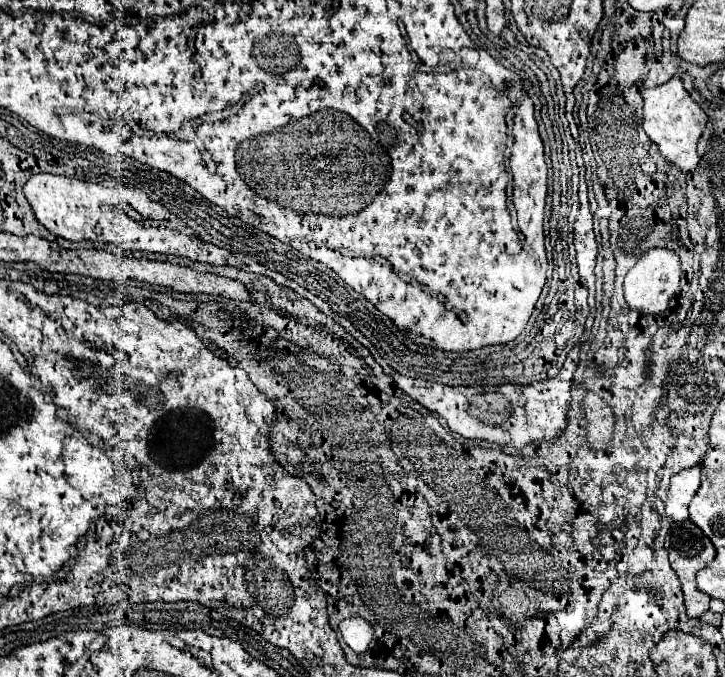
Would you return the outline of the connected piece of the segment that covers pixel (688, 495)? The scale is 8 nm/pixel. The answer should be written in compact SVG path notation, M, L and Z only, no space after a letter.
M700 463L676 473L670 479L670 491L668 491L668 499L666 499L666 515L672 521L682 523L688 519L688 505L690 505L692 497L696 495L700 481L702 481Z

